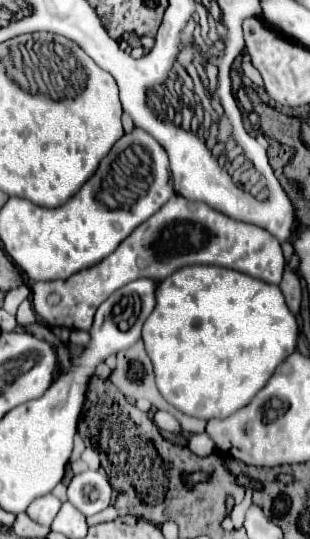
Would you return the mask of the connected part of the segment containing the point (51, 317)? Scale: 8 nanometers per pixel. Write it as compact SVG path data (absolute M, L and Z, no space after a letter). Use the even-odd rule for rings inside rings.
M172 196L162 210L138 226L114 254L106 256L102 262L72 274L66 280L46 280L34 282L32 286L32 306L36 314L50 326L62 326L68 330L90 330L96 308L118 288L126 286L138 278L164 280L178 268L188 264L216 264L232 268L254 278L266 280L268 284L280 284L284 270L284 256L278 240L270 236L264 228L252 224L236 222L208 204L192 202L182 196ZM56 294L56 302L48 302L48 296Z

